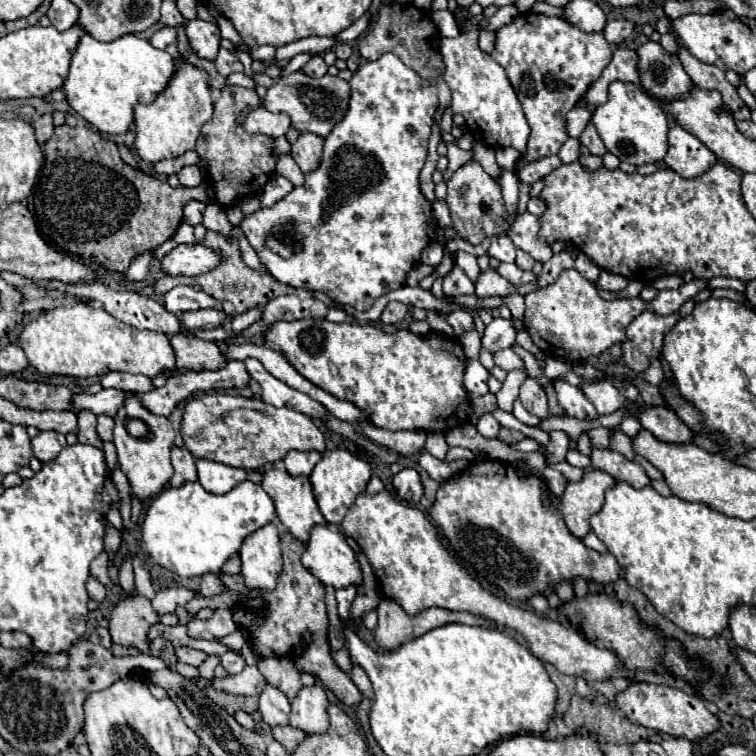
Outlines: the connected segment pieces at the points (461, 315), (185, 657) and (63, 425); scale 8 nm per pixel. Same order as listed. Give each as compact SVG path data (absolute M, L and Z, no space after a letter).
M454 309L454 311L446 313L446 321L452 325L452 329L454 329L456 335L462 335L464 331L468 331L468 329L474 327L472 325L474 323L472 315L466 313L466 311L460 311L460 309Z
M176 647L174 649L174 655L176 655L178 661L188 663L188 665L194 665L194 667L198 667L206 659L206 653L204 651L196 651L192 647Z
M58 411L58 431L60 433L76 433L76 413Z

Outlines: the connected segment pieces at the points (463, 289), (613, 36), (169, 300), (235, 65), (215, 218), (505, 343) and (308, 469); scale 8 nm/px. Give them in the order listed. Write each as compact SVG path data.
M454 265L452 271L444 277L444 293L446 295L474 295L474 281Z
M628 19L610 21L610 23L604 27L604 35L606 35L606 39L608 39L612 45L622 43L622 41L628 39L632 33L634 33L634 23L628 21Z
M178 285L172 291L168 291L166 299L164 299L164 307L172 313L176 313L176 311L196 311L196 309L204 309L204 307L206 309L208 307L222 309L220 303L214 297L206 295L204 291L194 291L188 285Z
M220 49L220 53L218 53L218 57L214 59L214 63L216 63L216 69L218 69L218 73L220 73L222 77L228 77L228 75L232 75L232 73L244 71L244 67L242 67L242 63L238 61L238 57L236 57L234 53L226 51L226 49Z
M208 203L202 225L204 225L206 229L210 229L210 231L222 233L228 241L232 241L232 237L234 237L234 227L232 227L232 223L228 221L226 211L224 211L220 205L216 205L216 203Z
M494 319L490 325L486 325L482 335L482 347L490 351L492 355L504 347L512 347L516 341L516 331L512 327L510 319Z
M290 451L284 459L284 467L290 475L310 475L320 459L322 453L318 451Z

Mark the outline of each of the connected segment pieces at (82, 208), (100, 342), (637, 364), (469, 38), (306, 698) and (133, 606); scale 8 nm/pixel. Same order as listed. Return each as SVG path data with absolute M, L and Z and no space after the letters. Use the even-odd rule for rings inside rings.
M56 127L54 135L44 145L46 163L40 171L36 189L34 189L34 215L40 233L54 243L58 249L82 257L90 263L100 263L110 271L128 271L132 259L142 253L160 247L164 241L174 237L176 229L182 223L182 207L190 199L214 201L212 189L202 183L194 189L170 187L166 181L142 173L140 169L130 167L118 155L114 141L104 139L98 131L90 127Z
M86 303L46 309L38 319L26 323L18 345L26 353L28 363L42 375L94 377L108 371L128 371L156 377L160 371L176 369L168 335L148 329L140 331L112 317L108 311L94 309Z
M652 311L638 315L626 329L628 339L622 343L624 361L636 373L644 373L650 367L650 361L660 357L664 335L678 323L680 315L672 313L660 317Z
M472 29L468 33L460 33L456 39L440 41L440 53L444 57L446 75L444 81L452 91L452 111L460 113L466 119L466 127L476 141L484 141L494 149L514 147L520 153L526 149L526 141L530 135L530 127L526 123L522 105L512 89L504 67L498 65L488 53L478 47L480 29Z
M320 685L302 687L292 699L290 725L302 729L304 733L324 733L328 729L328 695Z
M126 597L116 603L110 615L110 635L114 643L134 645L138 651L148 653L150 643L146 641L146 631L156 623L160 623L160 615L146 597Z

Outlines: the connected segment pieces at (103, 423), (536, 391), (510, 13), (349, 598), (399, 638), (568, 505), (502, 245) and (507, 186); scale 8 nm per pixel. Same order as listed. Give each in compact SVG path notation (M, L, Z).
M98 415L98 435L102 441L112 441L112 427L114 427L112 417Z
M526 379L520 387L520 401L524 405L524 409L540 419L548 419L548 403L546 403L546 393L544 389L534 381L534 379Z
M506 5L500 7L498 13L490 19L490 21L480 21L480 29L490 29L490 31L498 31L504 25L510 25L514 21L514 17L518 17L520 11L516 9L516 5Z
M346 585L344 589L338 589L336 591L336 599L338 599L338 615L342 619L348 619L348 611L350 611L350 605L356 597L356 585Z
M382 599L378 605L378 627L374 631L374 643L380 649L392 651L402 643L412 641L426 631L446 625L446 623L464 623L464 625L494 625L482 617L470 613L454 613L438 607L424 609L422 613L408 617L394 601Z
M598 469L586 471L580 481L570 481L560 497L558 511L564 517L570 533L582 539L590 527L588 519L604 505L604 493L614 485L614 479Z
M508 235L494 239L488 249L490 257L496 257L498 261L504 261L504 263L514 263L514 253L516 253L516 247L512 245L512 239Z
M500 169L500 175L498 175L498 185L502 189L502 197L504 197L504 203L506 203L506 209L508 213L516 213L516 207L518 207L518 177L512 173L512 171L506 171L506 169Z

